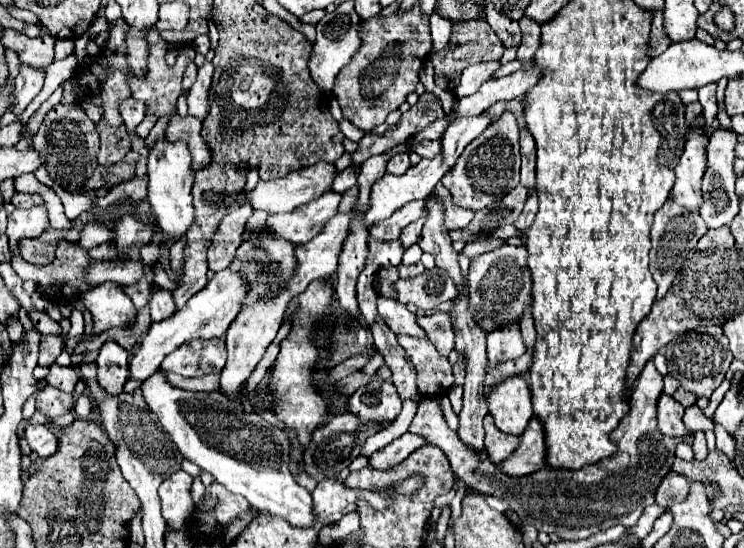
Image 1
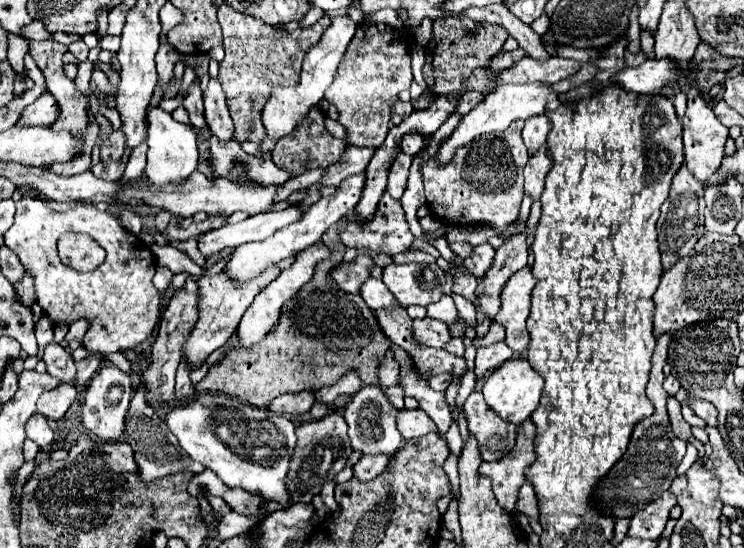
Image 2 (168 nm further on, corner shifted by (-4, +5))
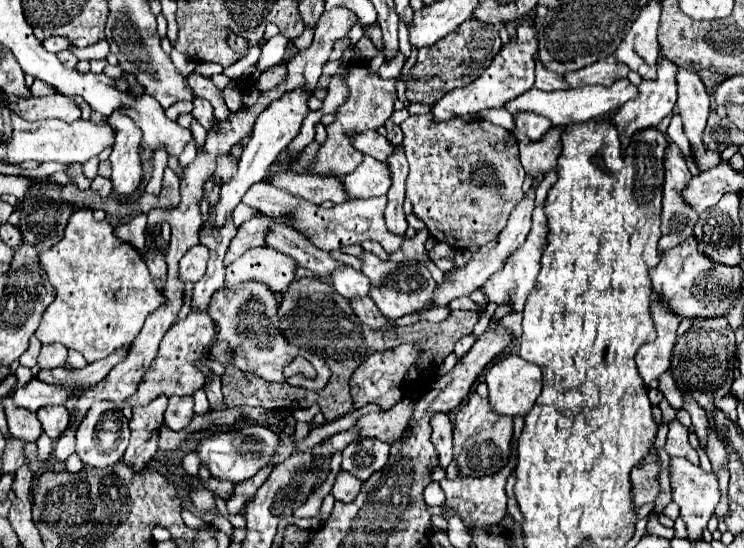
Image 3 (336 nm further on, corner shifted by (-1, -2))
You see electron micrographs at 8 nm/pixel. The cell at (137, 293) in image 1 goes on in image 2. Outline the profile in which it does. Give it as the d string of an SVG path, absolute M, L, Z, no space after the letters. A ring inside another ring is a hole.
M22 197L16 203L14 225L6 231L4 243L18 255L30 273L36 299L42 311L50 315L54 325L62 321L74 323L80 317L86 317L88 321L98 317L98 327L90 327L84 335L86 349L94 353L136 349L154 333L160 321L160 293L152 285L156 271L154 255L150 247L136 235L128 233L112 213L102 213L94 205L80 205L58 213L46 207L46 201L40 197ZM66 231L90 235L106 251L106 261L90 273L78 273L66 267L56 251L60 233ZM32 261L38 263L32 267Z

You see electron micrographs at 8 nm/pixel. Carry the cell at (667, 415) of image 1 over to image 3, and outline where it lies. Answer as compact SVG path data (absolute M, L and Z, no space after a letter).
M673 420L669 424L669 436L667 436L665 450L669 456L683 456L683 458L689 458L693 464L699 464L699 454L689 444L689 430L679 420Z

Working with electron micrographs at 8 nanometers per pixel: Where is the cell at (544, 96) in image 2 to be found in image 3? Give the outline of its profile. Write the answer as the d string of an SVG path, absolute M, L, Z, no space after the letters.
M623 78L623 80L617 80L609 88L605 88L605 86L583 86L583 88L561 90L561 92L541 92L537 88L531 88L529 92L507 102L505 108L511 114L535 112L535 114L549 118L553 124L573 124L573 122L585 122L591 118L599 118L599 116L623 106L627 100L633 100L635 96L637 96L637 88L627 78Z

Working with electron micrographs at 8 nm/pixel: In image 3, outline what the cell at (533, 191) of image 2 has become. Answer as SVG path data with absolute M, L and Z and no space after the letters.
M553 126L541 140L529 140L521 132L517 134L521 164L531 174L531 178L557 166L557 156L561 154L561 140L557 140L557 128L565 126Z

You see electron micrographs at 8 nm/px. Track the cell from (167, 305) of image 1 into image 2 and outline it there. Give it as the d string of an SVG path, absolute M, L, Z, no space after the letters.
M158 267L156 269L156 275L154 275L154 285L160 293L166 293L168 287L172 283L172 273L166 269L166 267Z

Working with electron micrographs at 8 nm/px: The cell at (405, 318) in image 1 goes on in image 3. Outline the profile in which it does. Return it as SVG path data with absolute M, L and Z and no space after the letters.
M341 266L333 272L333 288L345 296L347 300L351 300L353 296L367 296L369 294L369 280L359 272L353 270L349 266Z

